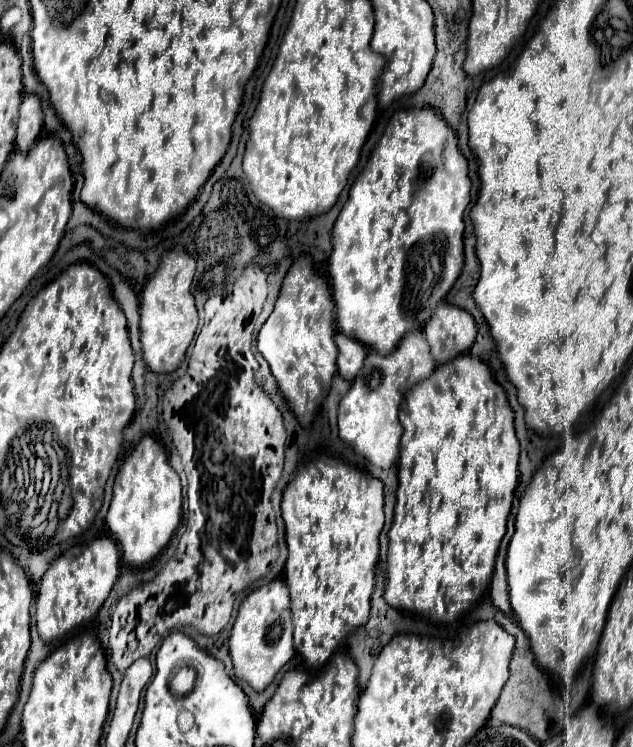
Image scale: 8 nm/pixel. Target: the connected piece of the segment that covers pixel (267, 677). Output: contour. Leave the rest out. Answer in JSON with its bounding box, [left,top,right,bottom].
[230,580,294,692]

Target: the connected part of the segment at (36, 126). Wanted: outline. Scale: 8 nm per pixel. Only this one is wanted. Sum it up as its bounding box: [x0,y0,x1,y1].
[16,94,42,152]

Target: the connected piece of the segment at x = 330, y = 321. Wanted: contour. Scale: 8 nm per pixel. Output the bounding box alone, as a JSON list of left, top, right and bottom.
[258,256,338,428]

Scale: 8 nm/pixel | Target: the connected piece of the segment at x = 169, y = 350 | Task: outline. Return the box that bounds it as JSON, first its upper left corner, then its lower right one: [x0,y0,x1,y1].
[140,250,198,372]

